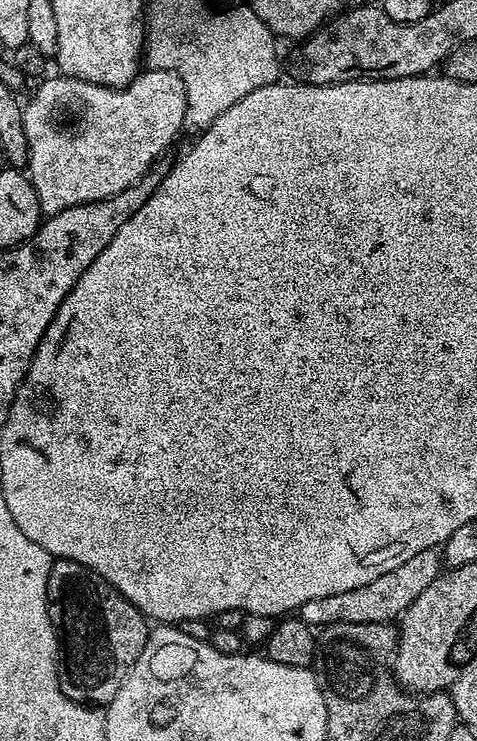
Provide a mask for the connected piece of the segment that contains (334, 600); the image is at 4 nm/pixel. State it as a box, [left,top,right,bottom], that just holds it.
[298,549,442,630]

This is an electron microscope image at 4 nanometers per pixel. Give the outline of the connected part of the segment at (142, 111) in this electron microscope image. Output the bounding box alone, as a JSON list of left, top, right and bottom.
[23,70,186,217]

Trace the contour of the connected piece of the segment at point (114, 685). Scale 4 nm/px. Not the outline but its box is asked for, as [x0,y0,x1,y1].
[46,560,150,706]

